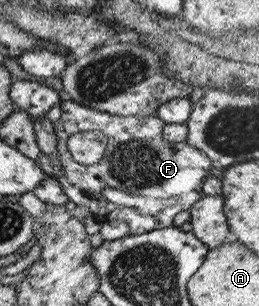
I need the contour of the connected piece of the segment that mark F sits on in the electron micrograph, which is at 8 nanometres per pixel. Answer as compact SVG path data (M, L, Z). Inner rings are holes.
M72 100L60 102L60 107L60 117L56 123L53 124L53 130L55 131L55 154L61 167L61 176L56 180L60 184L67 199L72 201L76 206L88 207L90 213L96 216L96 221L101 223L125 221L129 229L128 234L140 234L154 229L164 229L172 225L172 217L178 213L178 211L188 210L197 199L203 196L201 185L202 181L209 176L208 171L210 171L211 161L205 153L194 149L194 147L188 145L186 142L167 142L166 138L162 135L164 123L156 116L120 117L81 106L79 103ZM87 130L102 132L106 136L104 153L100 161L97 161L94 165L76 163L67 150L66 140L68 136L76 132L86 132ZM106 188L122 190L130 195L160 198L165 201L165 206L157 215L140 215L133 207L124 207L123 205L110 202L107 198L104 198L102 193Z

